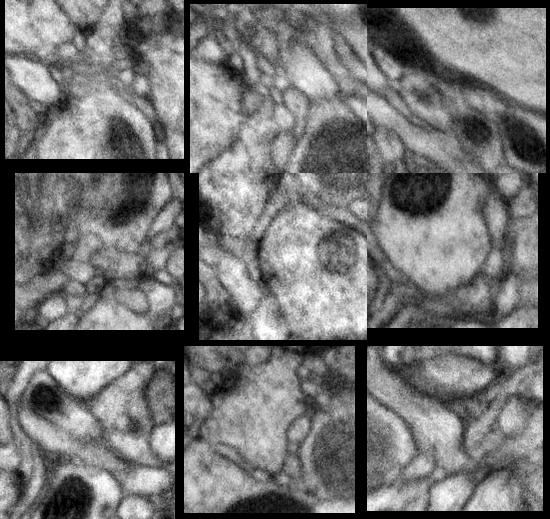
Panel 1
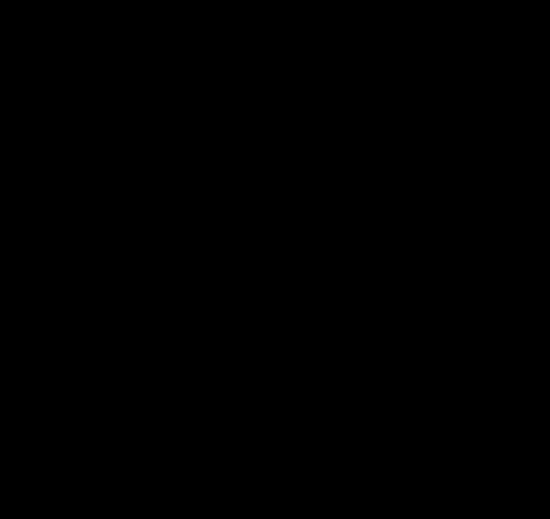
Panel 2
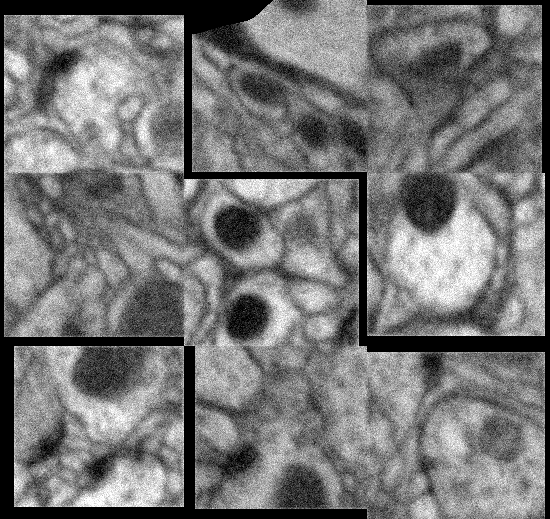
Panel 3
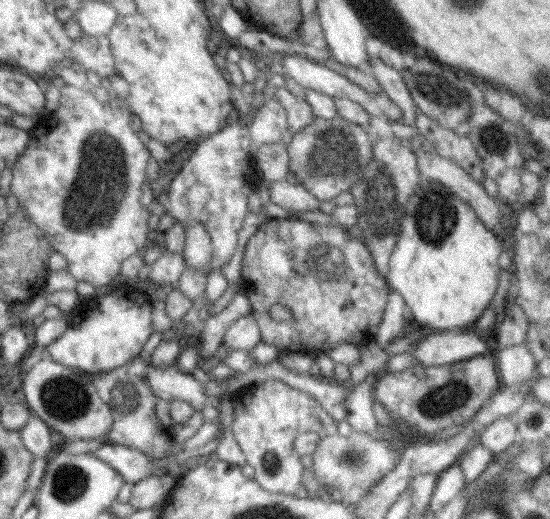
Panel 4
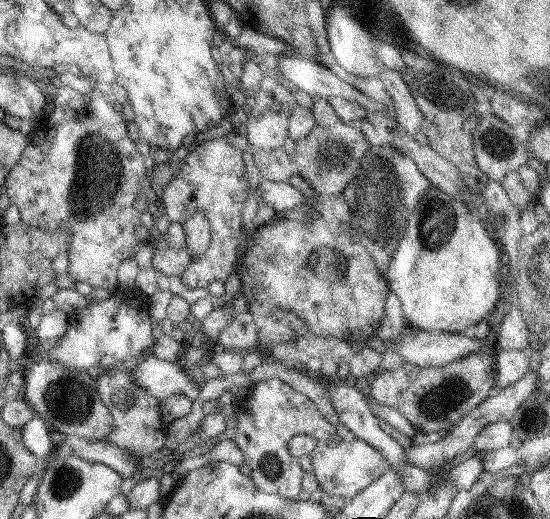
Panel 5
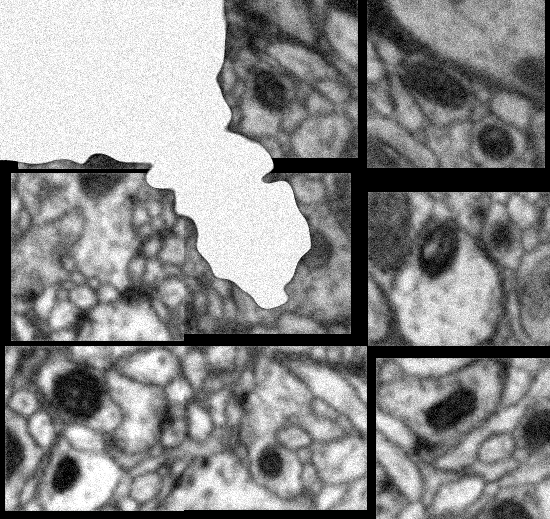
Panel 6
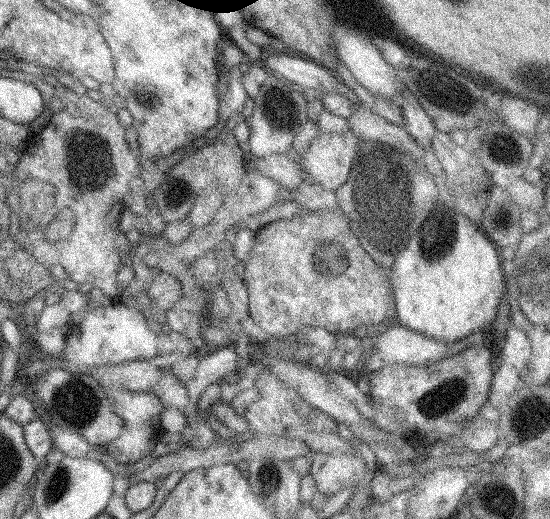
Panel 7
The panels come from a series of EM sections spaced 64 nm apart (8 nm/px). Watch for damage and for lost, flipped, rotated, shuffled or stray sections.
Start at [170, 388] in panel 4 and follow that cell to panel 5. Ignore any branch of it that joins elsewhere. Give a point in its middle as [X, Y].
[159, 379]

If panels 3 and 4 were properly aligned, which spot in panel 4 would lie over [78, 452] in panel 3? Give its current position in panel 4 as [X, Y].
[64, 291]

